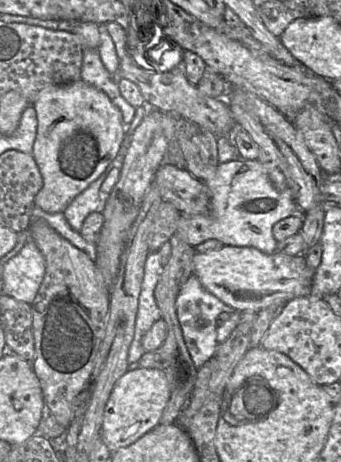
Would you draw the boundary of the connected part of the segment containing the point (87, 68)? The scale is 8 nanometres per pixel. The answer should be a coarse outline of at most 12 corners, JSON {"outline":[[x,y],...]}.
{"outline":[[98,48],[85,49],[80,79],[105,92],[124,124],[137,108],[121,96]]}

